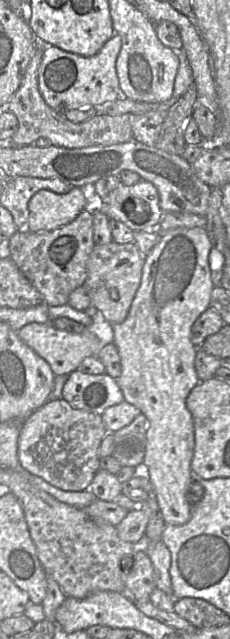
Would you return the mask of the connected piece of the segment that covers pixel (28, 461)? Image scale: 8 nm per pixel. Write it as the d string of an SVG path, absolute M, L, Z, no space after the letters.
M62 397L49 399L22 423L18 459L25 470L61 490L83 491L99 470L98 449L107 433L101 415L75 409Z

